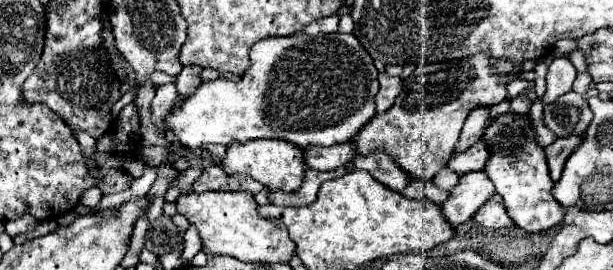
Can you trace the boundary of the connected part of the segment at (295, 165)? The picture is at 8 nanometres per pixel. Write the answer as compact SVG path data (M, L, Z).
M256 140L256 142L246 142L246 144L232 142L232 146L226 148L226 156L222 158L220 166L226 174L252 176L262 186L270 190L284 190L284 192L298 190L300 182L304 180L304 170L306 170L300 148L288 142L280 142L280 140Z

